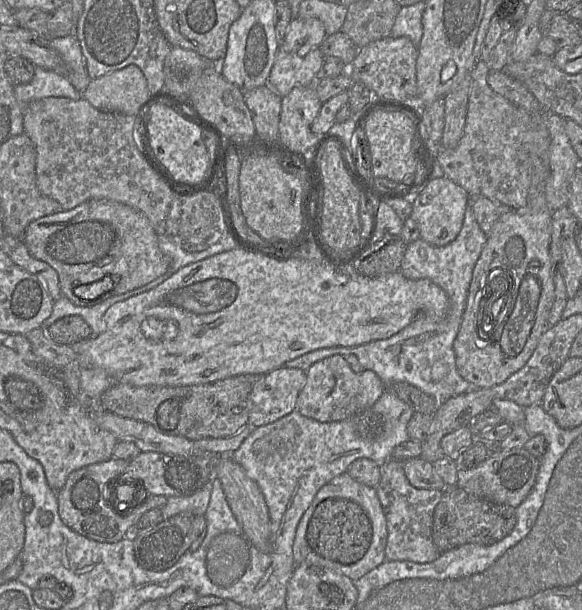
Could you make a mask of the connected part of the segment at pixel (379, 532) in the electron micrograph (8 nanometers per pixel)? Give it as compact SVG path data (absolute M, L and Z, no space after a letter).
M348 472L334 477L316 493L296 529L295 565L313 563L339 572L353 581L386 560L386 517L375 487L354 480Z

